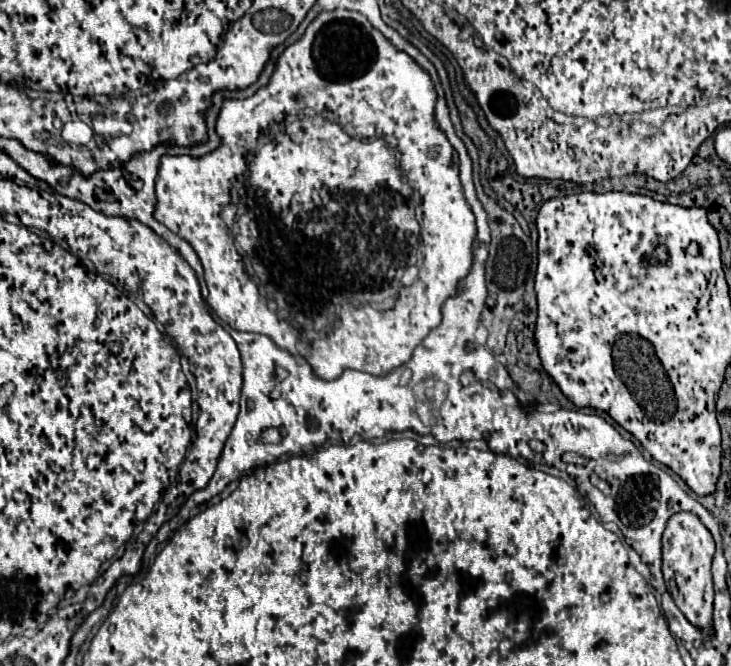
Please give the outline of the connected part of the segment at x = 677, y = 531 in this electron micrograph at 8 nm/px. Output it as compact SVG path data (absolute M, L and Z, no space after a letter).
M676 512L664 530L662 536L662 572L666 580L666 588L672 594L680 612L704 634L712 632L712 574L710 564L714 556L714 538L708 528L700 522L700 518L692 512Z

